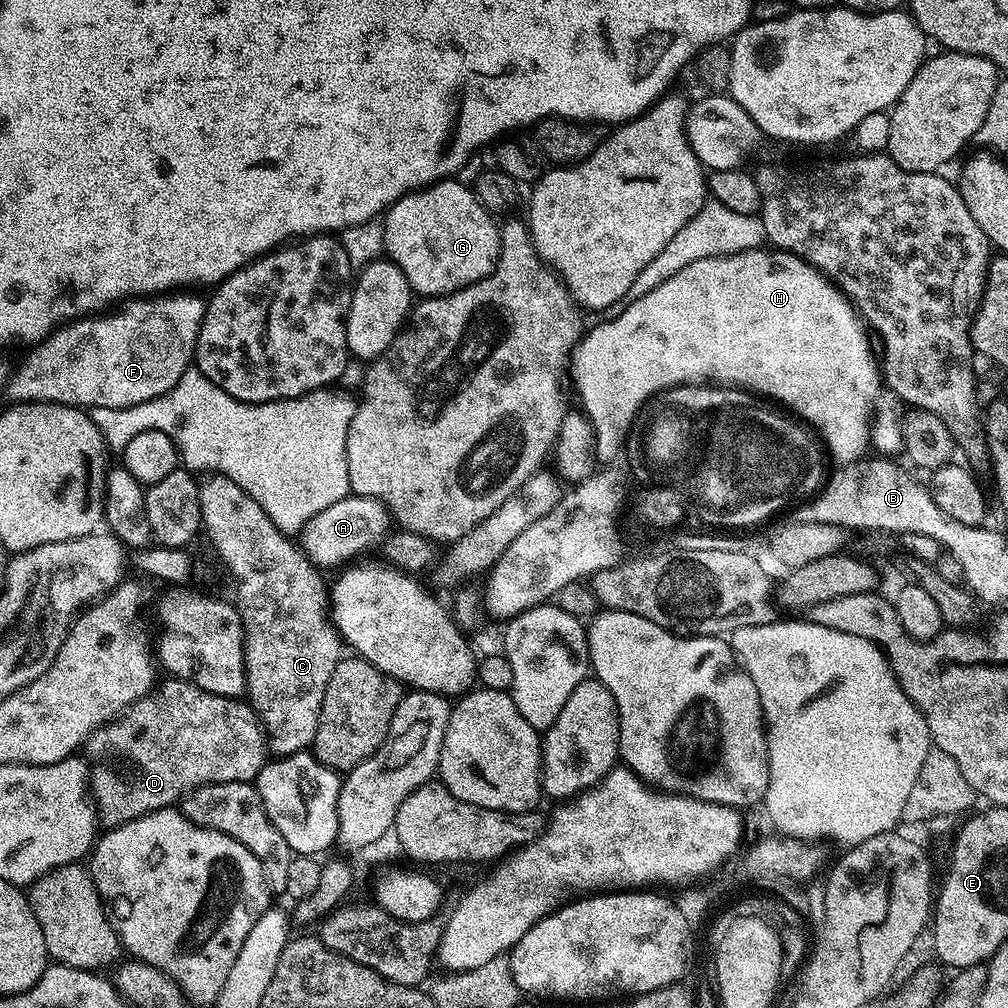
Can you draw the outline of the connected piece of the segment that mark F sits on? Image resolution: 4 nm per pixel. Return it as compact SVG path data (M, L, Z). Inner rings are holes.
M161 294L155 298L133 298L123 305L124 312L112 310L107 314L97 314L91 318L71 321L56 329L52 335L41 340L31 349L32 352L9 375L2 391L8 402L12 404L69 404L71 408L91 410L94 408L125 408L146 402L150 398L158 398L166 394L182 378L182 374L193 363L196 351L196 339L200 333L200 323L204 317L205 301L199 300L196 294Z

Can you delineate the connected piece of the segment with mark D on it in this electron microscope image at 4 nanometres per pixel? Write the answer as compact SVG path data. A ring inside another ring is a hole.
M168 678L165 681L161 688L159 685L142 699L129 704L107 725L108 756L116 763L116 772L110 773L108 780L100 780L96 784L101 804L98 820L105 829L116 828L139 816L157 812L160 808L171 808L203 784L235 780L246 784L255 781L265 766L266 741L251 704L230 696L204 692L185 680Z

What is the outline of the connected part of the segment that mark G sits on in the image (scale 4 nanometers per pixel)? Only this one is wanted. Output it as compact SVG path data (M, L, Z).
M444 178L418 192L409 192L382 216L387 259L400 268L413 293L424 298L448 296L451 292L478 283L496 269L500 257L500 229L497 221L492 221L495 219L480 205L475 191L458 181L456 178Z

